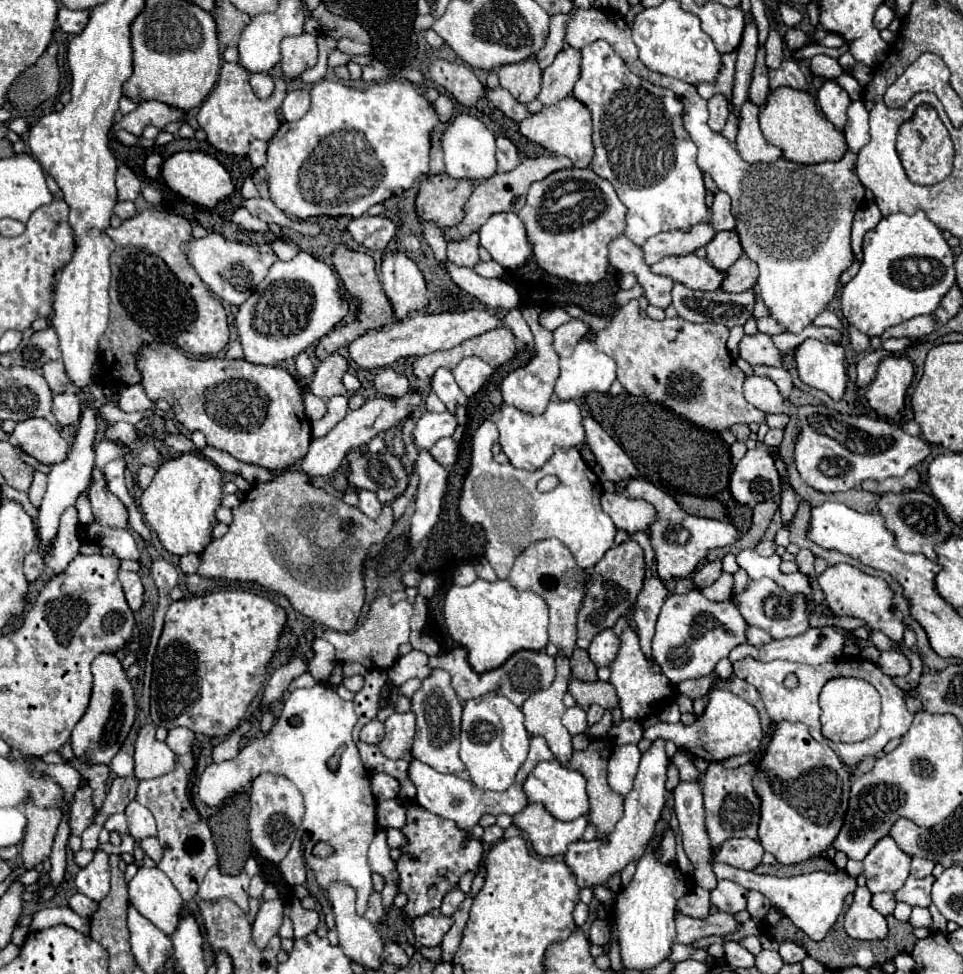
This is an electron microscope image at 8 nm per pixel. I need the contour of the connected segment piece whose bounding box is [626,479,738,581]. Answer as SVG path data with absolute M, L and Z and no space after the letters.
M632 479L626 487L626 493L630 499L644 499L644 501L652 503L658 513L656 521L650 527L650 543L656 553L656 573L662 581L668 581L672 577L676 577L676 579L690 577L696 571L698 563L708 555L708 551L732 545L738 539L738 531L732 523L704 519L704 517L692 517L692 515L684 513L670 495L666 495L662 489L654 487L648 481Z

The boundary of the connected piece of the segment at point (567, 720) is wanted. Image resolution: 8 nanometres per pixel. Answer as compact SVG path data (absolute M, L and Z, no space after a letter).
M578 705L566 709L566 713L562 717L562 723L564 723L564 727L568 729L570 735L580 735L588 727L588 723L586 723L586 711L582 707L578 707Z

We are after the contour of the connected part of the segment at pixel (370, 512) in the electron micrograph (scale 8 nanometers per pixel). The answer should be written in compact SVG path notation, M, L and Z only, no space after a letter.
M358 489L358 507L362 513L366 513L368 517L376 519L382 511L382 503L376 499L376 493L372 491L366 491L366 489Z

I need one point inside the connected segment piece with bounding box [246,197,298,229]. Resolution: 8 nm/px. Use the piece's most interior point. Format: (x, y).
(264, 209)

